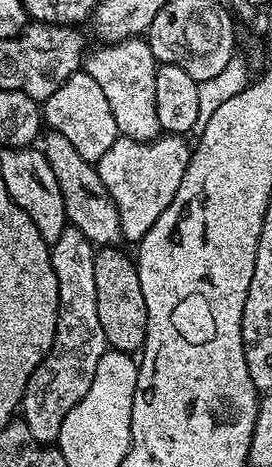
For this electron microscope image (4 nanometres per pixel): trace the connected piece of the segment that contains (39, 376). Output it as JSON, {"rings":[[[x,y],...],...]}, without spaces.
{"rings":[[[66,224],[63,235],[51,242],[51,267],[59,283],[59,311],[51,351],[27,379],[19,406],[20,416],[31,427],[31,435],[42,443],[56,442],[67,411],[87,395],[95,367],[106,351],[103,327],[99,323],[99,303],[95,295],[95,246],[74,225]]]}

